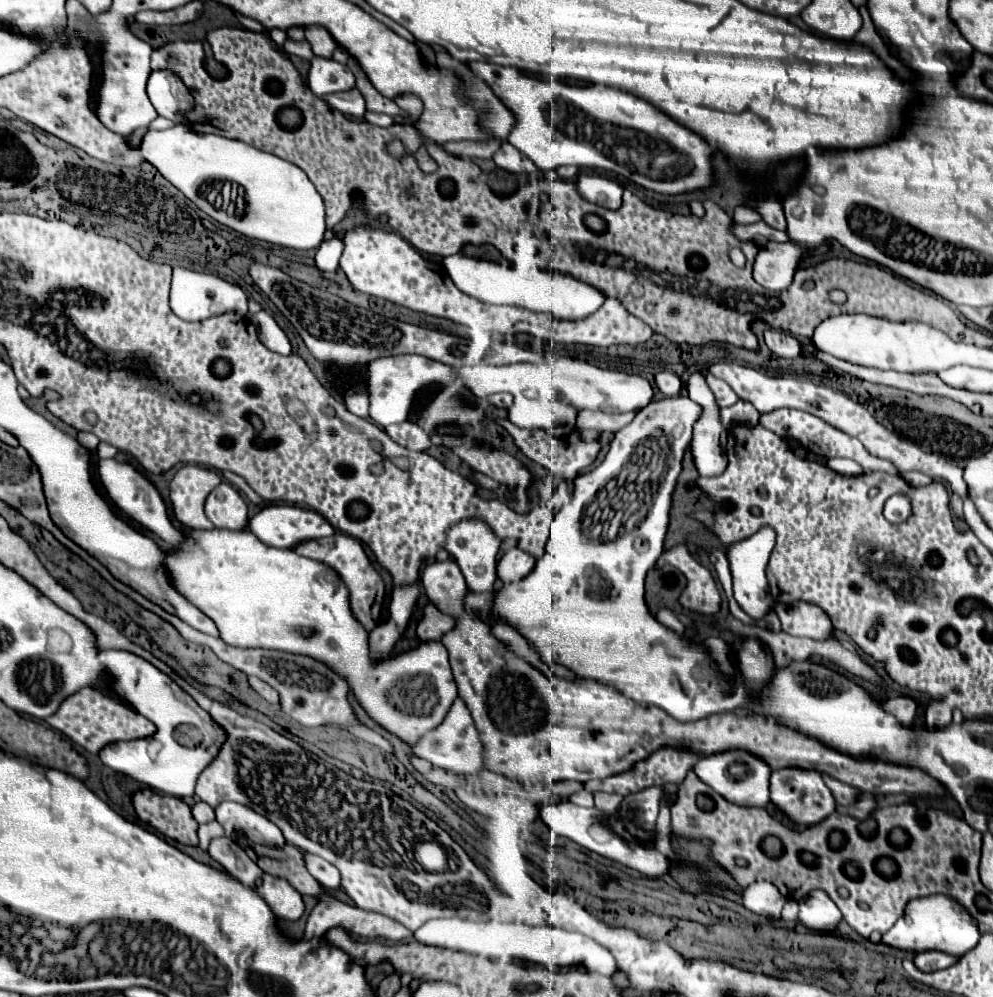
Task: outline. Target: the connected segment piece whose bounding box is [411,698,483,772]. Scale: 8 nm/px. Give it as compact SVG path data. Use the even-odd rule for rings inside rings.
M455 700L451 710L447 712L443 724L439 728L433 728L431 732L423 734L415 744L411 744L411 752L423 760L429 760L433 766L457 770L457 772L479 772L483 770L483 746L479 740L479 734L475 732L473 718L463 704L463 700Z

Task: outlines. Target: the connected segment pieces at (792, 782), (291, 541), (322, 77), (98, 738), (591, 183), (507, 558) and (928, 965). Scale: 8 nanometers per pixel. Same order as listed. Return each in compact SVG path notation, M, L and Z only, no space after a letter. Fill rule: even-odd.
M785 768L771 774L771 786L769 786L771 802L783 812L793 824L797 826L813 826L825 820L835 812L835 798L831 790L825 786L821 774L817 772L805 772L799 768Z
M267 506L249 520L249 526L251 532L263 544L271 544L273 548L295 548L303 540L315 540L315 538L325 538L335 534L333 526L327 524L323 516L319 516L315 510L307 510L299 506Z
M313 58L309 70L309 88L317 96L347 91L356 87L356 79L343 64L325 58Z
M83 688L81 692L75 692L75 696L69 696L69 700L65 700L59 706L59 712L45 718L45 722L51 728L63 732L67 738L71 738L75 744L79 744L81 748L85 748L91 754L97 754L101 748L105 748L111 742L147 738L147 736L155 734L153 722L139 716L129 706L125 706L117 700L111 700L109 696L105 696L93 688Z
M581 174L581 176L577 176L575 186L577 186L577 192L587 202L599 204L599 206L609 208L609 210L617 210L621 206L623 188L617 182L613 182L613 180L607 180L603 176Z
M511 548L503 554L503 558L497 562L497 576L509 584L509 582L517 582L523 576L527 576L533 566L535 566L535 558L531 558L531 554L523 552L521 548Z
M921 952L913 958L913 962L921 972L935 972L935 970L949 968L951 964L957 962L957 958L953 958L945 952Z

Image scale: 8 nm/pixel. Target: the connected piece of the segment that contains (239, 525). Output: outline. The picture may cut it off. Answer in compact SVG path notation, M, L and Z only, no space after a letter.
M221 482L205 500L205 516L217 528L243 530L247 524L247 504L229 482Z

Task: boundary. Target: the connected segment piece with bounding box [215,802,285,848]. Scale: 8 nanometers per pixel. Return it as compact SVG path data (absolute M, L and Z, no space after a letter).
M223 802L215 808L217 822L225 828L225 834L229 838L235 838L235 834L245 834L251 838L255 844L265 844L265 846L285 846L285 838L281 830L263 818L261 814L253 812L251 808L237 804L237 802Z

